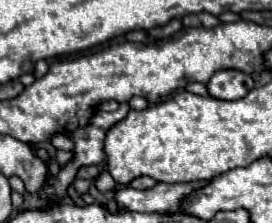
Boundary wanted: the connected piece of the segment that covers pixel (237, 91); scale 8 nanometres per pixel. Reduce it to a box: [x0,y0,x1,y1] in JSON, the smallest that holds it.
[208,70,254,100]

